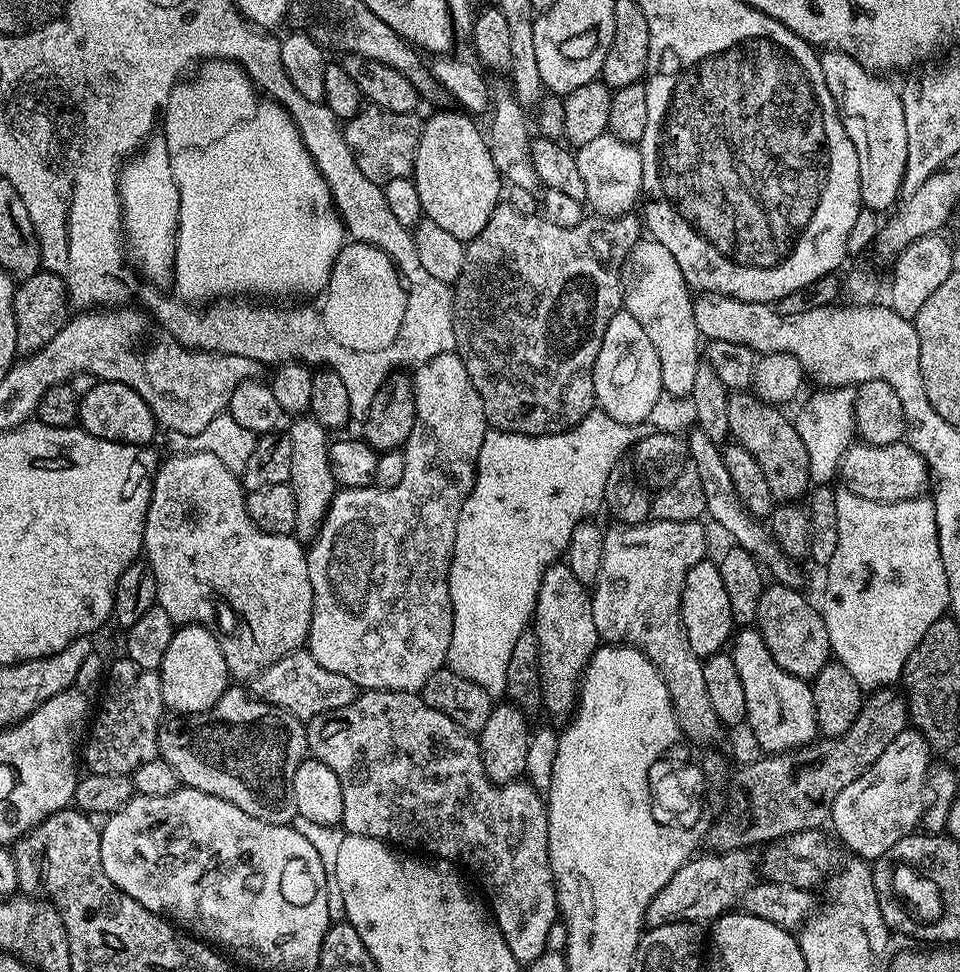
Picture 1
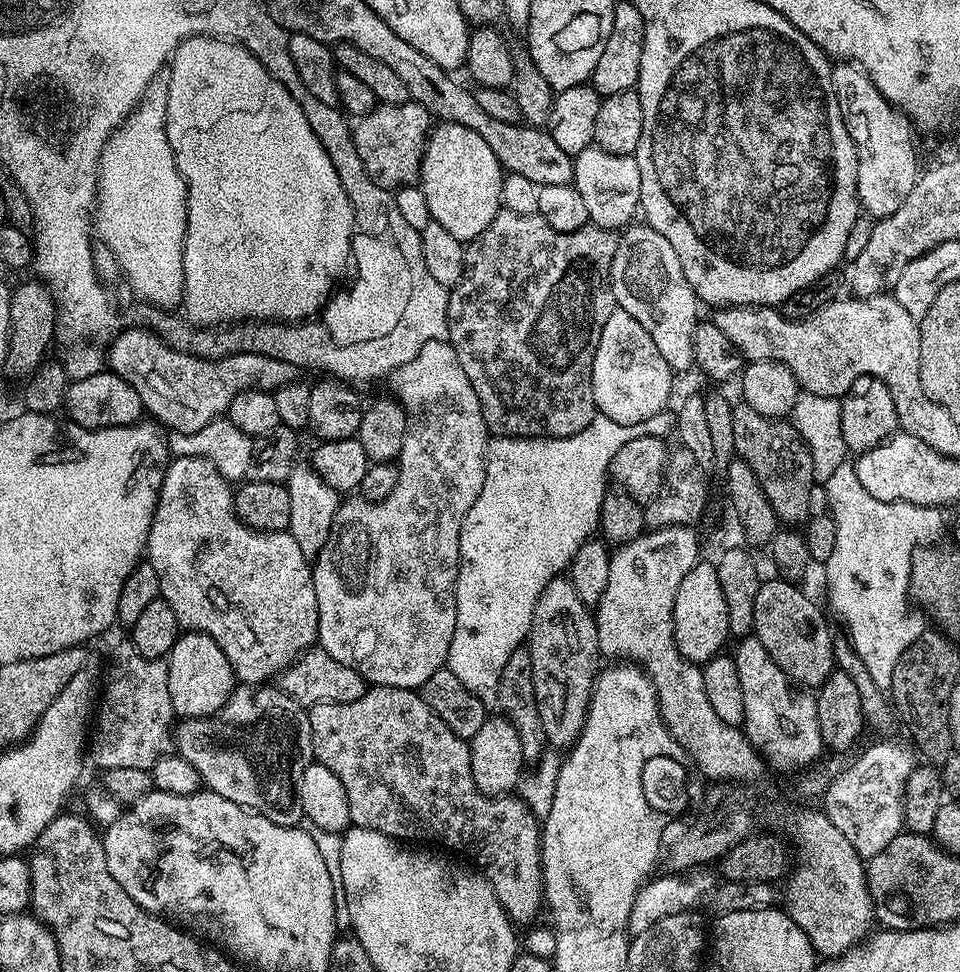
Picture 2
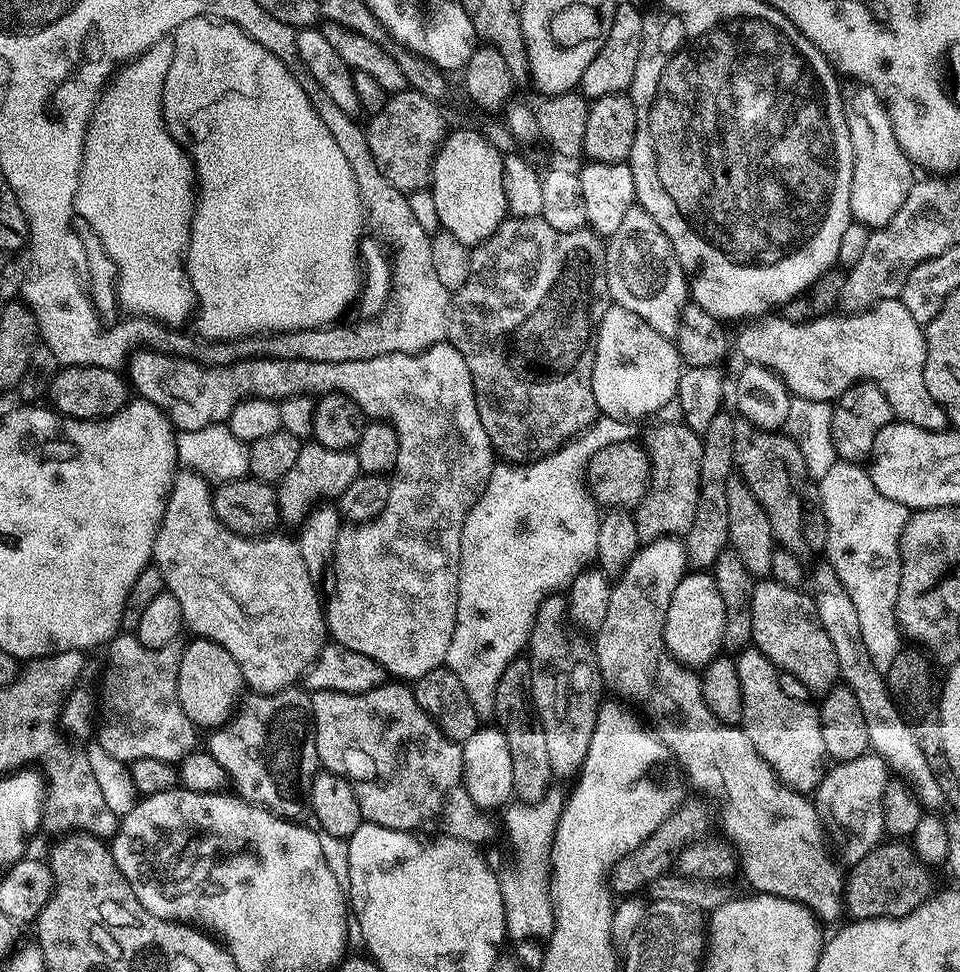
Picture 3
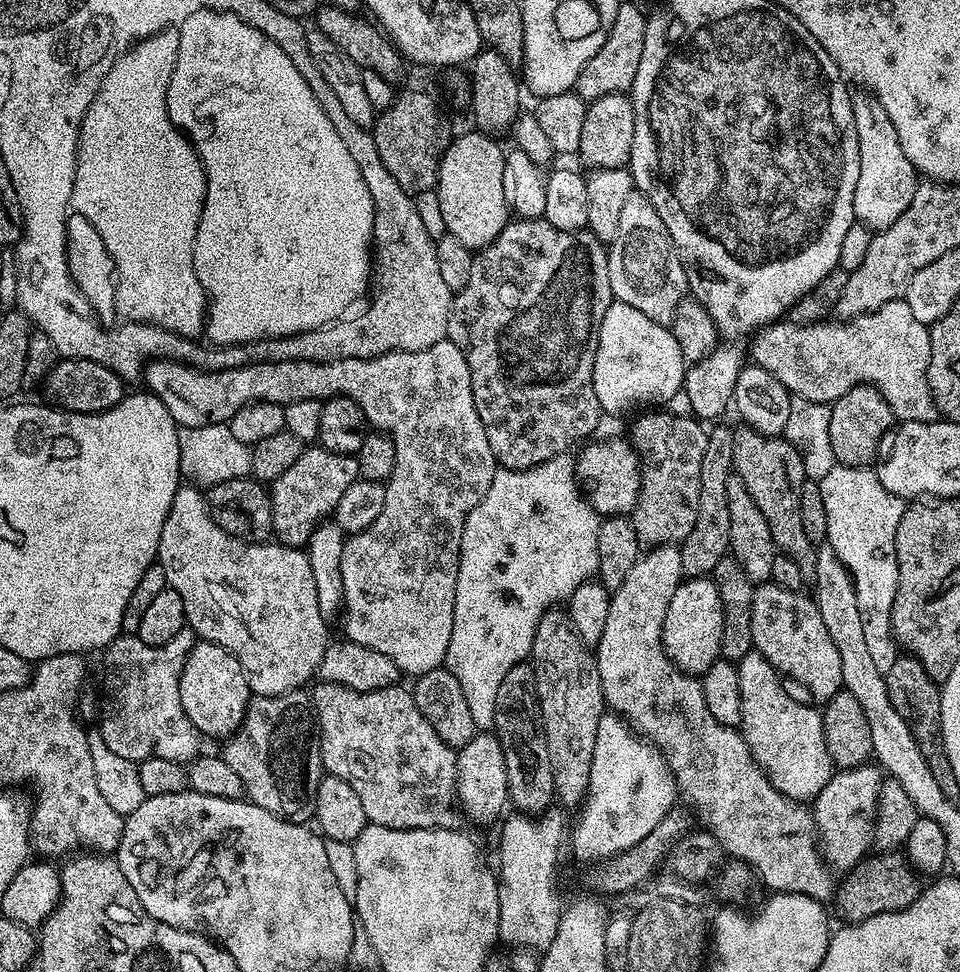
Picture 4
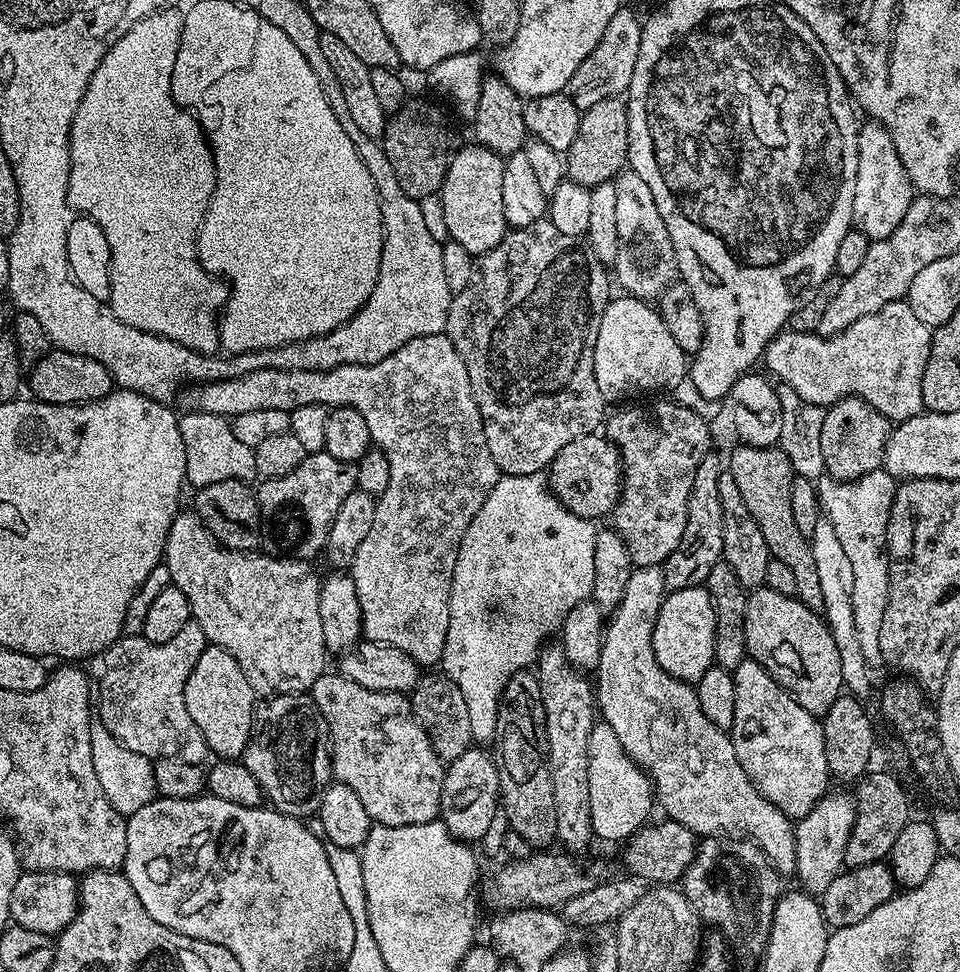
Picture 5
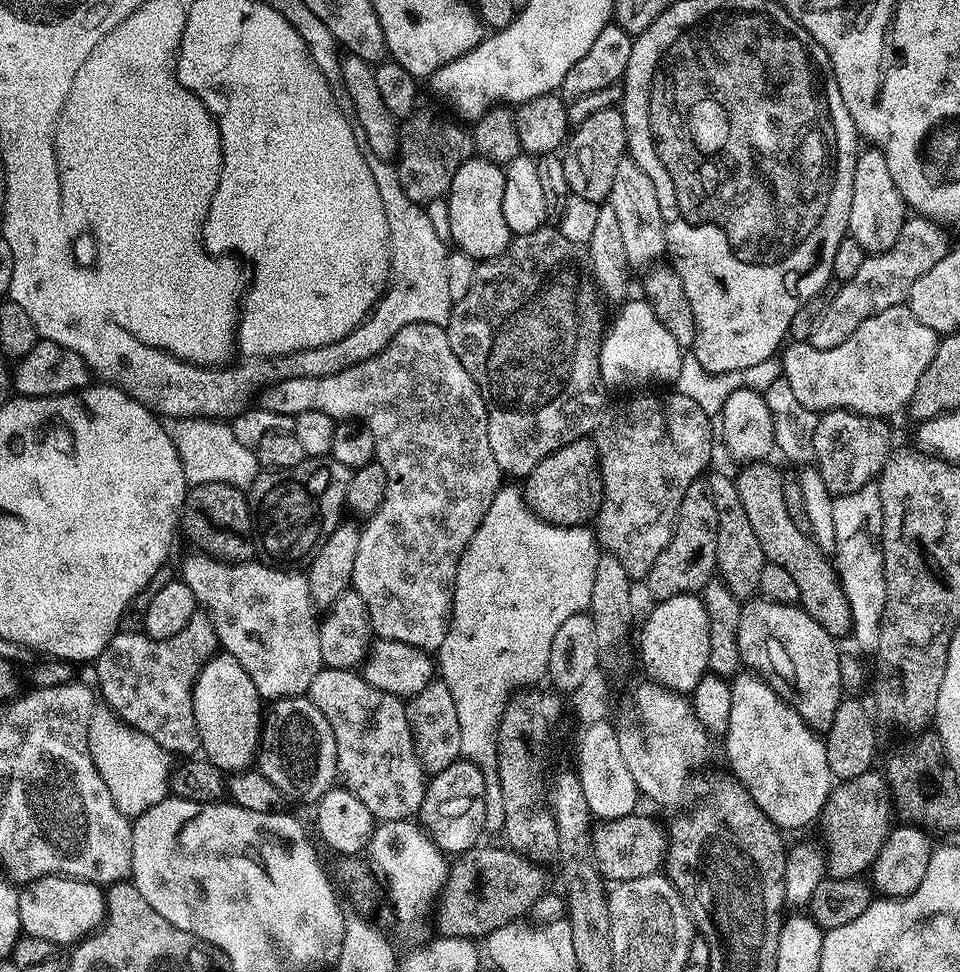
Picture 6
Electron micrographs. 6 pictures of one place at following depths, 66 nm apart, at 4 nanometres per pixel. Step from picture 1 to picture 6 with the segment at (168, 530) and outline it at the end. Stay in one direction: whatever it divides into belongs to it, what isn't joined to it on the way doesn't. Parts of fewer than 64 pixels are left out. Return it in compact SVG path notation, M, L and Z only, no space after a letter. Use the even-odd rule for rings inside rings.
M199 550L193 553L193 556L188 556L181 562L180 572L178 568L179 579L190 586L197 605L212 621L219 647L238 658L238 662L242 662L242 670L250 674L250 682L254 682L261 701L271 702L287 696L305 695L310 682L314 682L314 674L318 674L324 667L322 650L318 643L318 608L312 603L307 575L303 571L273 566L268 562L234 564L217 560L215 556L205 555Z

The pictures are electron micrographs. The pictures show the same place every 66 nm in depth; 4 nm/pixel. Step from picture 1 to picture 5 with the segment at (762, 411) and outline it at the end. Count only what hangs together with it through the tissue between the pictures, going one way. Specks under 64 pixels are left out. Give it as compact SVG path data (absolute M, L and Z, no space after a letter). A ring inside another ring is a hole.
M740 444L733 454L732 461L727 461L726 468L734 474L734 482L742 499L746 502L746 510L754 514L754 522L762 529L766 538L766 546L772 552L772 558L778 562L786 562L790 570L794 570L798 590L796 599L808 608L823 609L822 585L818 582L818 566L814 566L814 554L809 537L798 530L794 522L794 509L790 506L790 490L794 486L797 474L790 464L790 458L778 446L759 448L749 444Z

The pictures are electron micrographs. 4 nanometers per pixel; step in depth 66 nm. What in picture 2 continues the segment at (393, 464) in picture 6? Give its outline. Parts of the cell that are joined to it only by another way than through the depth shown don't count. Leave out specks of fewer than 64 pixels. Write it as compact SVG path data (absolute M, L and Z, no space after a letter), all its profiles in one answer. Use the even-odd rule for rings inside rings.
M143 326L117 332L109 344L112 345L106 348L106 364L110 371L138 390L145 413L153 421L182 434L194 434L194 430L202 430L202 426L221 419L238 394L249 390L277 392L298 378L294 365L266 358L266 354L234 354L221 360L203 360L179 352L157 332ZM435 340L422 346L420 353L410 362L393 367L391 395L400 401L408 415L408 433L406 442L400 451L398 461L398 486L390 490L385 500L368 502L363 506L361 516L347 516L341 514L334 518L330 538L326 538L326 546L312 564L312 577L314 578L314 594L318 598L318 634L316 639L318 647L324 651L334 662L342 662L342 666L350 666L362 674L369 685L379 686L385 684L391 688L423 689L426 678L448 663L450 642L454 638L456 625L456 583L460 569L460 531L462 522L482 494L482 482L486 482L486 458L488 457L488 441L490 433L486 422L482 418L482 406L478 402L478 394L474 394L474 386L470 386L470 378L466 378L466 370L462 370L462 362L458 362L458 354L452 345Z

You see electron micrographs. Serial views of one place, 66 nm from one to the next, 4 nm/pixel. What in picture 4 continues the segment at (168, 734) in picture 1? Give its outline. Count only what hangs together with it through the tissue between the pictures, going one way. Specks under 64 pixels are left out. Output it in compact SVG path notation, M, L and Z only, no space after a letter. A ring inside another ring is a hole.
M309 693L253 695L240 728L223 741L224 761L242 778L245 797L292 824L307 825L316 815L316 791L326 773L320 753L320 734Z

